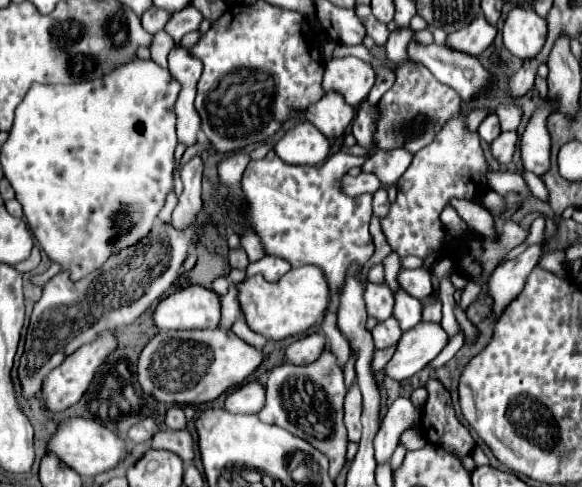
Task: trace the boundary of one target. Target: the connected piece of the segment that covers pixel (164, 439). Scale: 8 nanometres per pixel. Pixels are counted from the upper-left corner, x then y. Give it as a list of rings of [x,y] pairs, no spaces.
[[[187,429],[183,431],[157,431],[151,439],[151,447],[153,449],[165,449],[165,451],[173,451],[177,453],[185,463],[189,463],[193,459],[193,439],[189,435]]]

